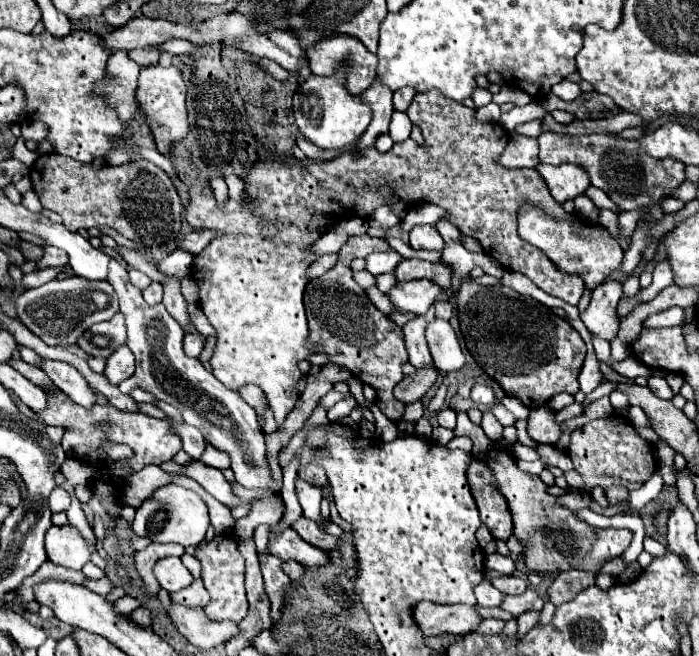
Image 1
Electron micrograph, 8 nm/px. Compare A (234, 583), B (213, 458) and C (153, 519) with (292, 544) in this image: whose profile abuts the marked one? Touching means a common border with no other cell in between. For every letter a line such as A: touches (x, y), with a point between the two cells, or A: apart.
A: apart
B: apart
C: apart

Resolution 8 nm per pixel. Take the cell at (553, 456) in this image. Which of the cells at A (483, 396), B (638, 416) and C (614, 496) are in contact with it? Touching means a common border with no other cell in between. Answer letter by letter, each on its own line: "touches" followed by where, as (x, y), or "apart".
A: apart
B: apart
C: apart

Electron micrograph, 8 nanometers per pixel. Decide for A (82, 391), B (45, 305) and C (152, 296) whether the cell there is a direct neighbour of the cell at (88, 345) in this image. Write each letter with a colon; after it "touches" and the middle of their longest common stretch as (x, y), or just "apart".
A: apart
B: touches (93, 324)
C: apart

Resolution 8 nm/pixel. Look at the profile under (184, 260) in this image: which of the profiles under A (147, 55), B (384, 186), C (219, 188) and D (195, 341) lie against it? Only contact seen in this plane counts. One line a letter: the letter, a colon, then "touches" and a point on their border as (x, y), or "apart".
A: apart
B: touches (190, 265)
C: apart
D: apart

